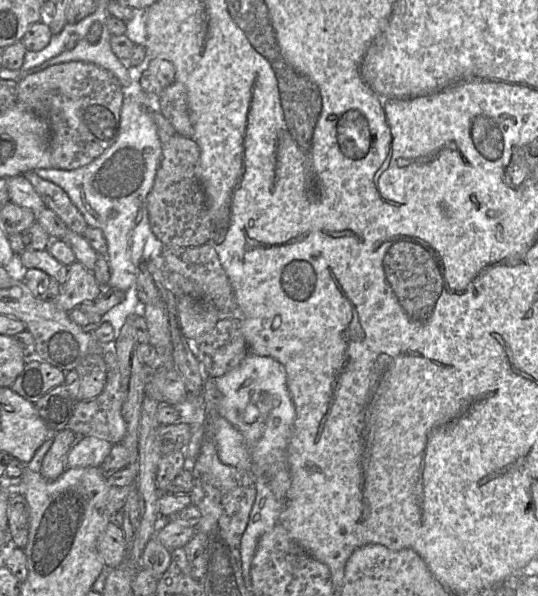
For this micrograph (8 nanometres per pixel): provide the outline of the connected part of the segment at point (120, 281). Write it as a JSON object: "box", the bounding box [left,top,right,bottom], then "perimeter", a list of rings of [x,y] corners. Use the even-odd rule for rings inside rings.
{"box":[33,91,162,293],"perimeter":[[[144,91],[135,96],[124,97],[116,141],[89,164],[73,170],[33,170],[41,178],[60,186],[87,224],[102,230],[107,242],[106,258],[110,271],[108,287],[125,293],[131,285],[136,284],[138,266],[143,261],[144,246],[153,234],[147,196],[160,164],[162,143],[148,108],[151,108],[151,101]]]}

